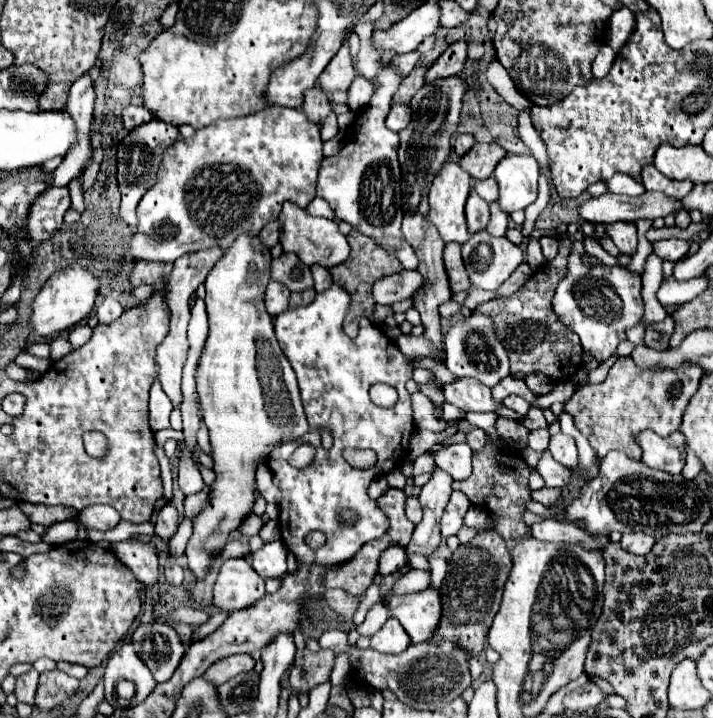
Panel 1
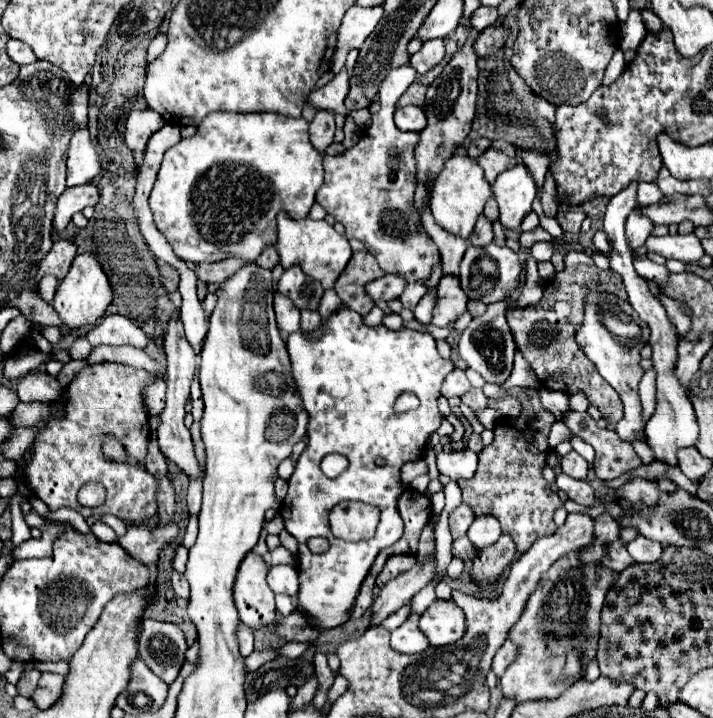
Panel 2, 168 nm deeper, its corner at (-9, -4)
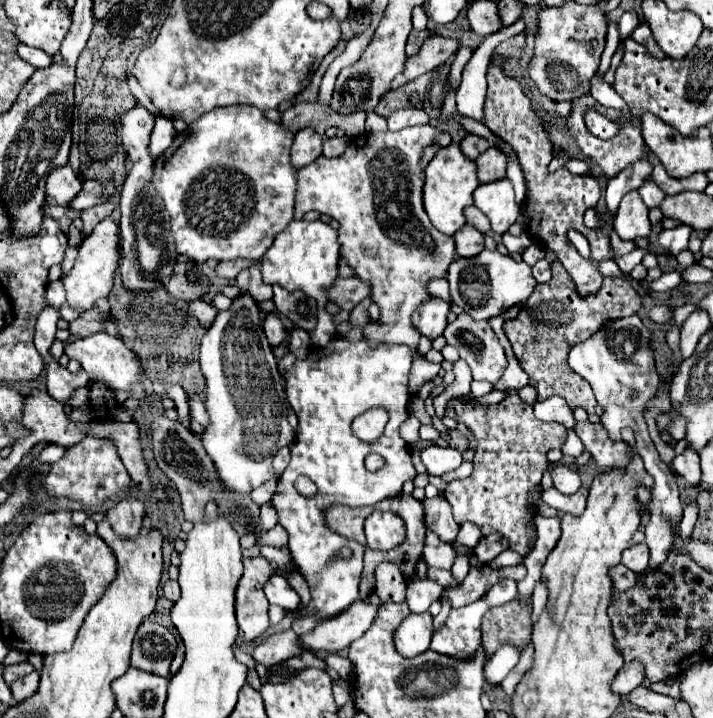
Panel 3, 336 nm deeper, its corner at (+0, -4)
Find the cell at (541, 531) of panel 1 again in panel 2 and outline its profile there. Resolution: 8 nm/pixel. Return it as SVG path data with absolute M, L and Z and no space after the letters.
M618 540L618 542L614 542L614 544L610 544L608 546L608 552L606 552L606 556L604 556L604 566L606 568L612 568L616 574L620 574L624 568L628 568L634 560L632 560L632 556L626 552L626 546Z

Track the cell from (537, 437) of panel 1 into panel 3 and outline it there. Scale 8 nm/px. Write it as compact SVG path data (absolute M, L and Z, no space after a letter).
M567 430L567 440L565 440L561 452L569 454L569 456L581 456L583 454L583 444L573 430Z

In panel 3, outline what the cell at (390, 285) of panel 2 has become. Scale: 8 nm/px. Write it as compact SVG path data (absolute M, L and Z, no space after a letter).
M353 276L347 280L335 280L329 292L329 300L339 304L343 310L353 310L363 298L371 296L371 284Z

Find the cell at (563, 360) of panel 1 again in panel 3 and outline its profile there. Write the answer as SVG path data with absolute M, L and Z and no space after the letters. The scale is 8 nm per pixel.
M555 260L551 264L553 278L547 284L537 284L529 300L523 304L517 318L507 320L503 330L513 346L513 352L521 364L521 368L529 374L529 384L537 388L537 400L545 400L549 396L561 396L571 410L585 408L587 414L603 414L599 408L591 386L573 372L567 364L569 350L583 342L585 336L595 332L605 320L631 316L631 282L625 278L605 278L603 286L595 294L581 296L577 294L575 282Z

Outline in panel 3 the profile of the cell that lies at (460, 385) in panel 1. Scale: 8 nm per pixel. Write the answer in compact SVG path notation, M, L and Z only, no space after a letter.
M457 360L457 362L453 364L453 374L455 374L453 384L447 386L447 388L433 400L433 406L435 406L439 418L443 416L445 406L447 406L449 402L453 402L453 400L457 400L457 398L461 398L461 396L467 396L467 394L471 392L471 382L473 382L473 378L471 378L471 370L467 368L467 364L465 364L463 360Z

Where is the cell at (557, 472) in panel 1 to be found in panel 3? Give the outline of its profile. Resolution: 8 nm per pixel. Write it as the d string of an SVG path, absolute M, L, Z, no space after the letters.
M549 488L549 490L543 490L543 500L549 506L557 508L559 512L579 516L579 514L583 514L583 510L587 506L587 494L589 492L585 488L583 488L583 492L575 492L575 494L563 494L557 488Z

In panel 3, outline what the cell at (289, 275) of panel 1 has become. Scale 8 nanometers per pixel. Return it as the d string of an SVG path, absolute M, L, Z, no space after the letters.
M273 284L273 302L277 312L285 314L297 328L311 332L317 324L317 302L301 290L285 290L279 284Z

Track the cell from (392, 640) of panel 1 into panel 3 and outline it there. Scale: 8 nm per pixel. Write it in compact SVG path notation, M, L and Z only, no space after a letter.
M429 612L409 614L393 632L393 644L405 658L413 658L429 648L433 618Z

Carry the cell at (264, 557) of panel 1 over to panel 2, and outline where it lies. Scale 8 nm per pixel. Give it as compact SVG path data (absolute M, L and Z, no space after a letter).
M274 566L268 572L268 584L274 594L288 594L296 596L300 590L298 572L294 566Z

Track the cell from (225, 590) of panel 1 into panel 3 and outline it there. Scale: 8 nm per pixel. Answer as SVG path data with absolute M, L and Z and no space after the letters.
M245 556L243 564L245 572L237 584L237 622L239 638L251 642L269 628L269 602L263 594L263 584L275 570L263 556Z

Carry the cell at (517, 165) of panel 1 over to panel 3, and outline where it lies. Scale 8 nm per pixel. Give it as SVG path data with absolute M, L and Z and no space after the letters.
M509 178L481 184L475 194L475 206L491 220L491 230L505 234L511 224L515 224L521 208L515 202L513 184Z

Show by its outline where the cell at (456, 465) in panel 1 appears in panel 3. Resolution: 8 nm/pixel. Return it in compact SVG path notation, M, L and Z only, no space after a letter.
M429 446L421 452L421 460L431 476L443 476L447 472L453 472L463 462L461 452L449 446Z

